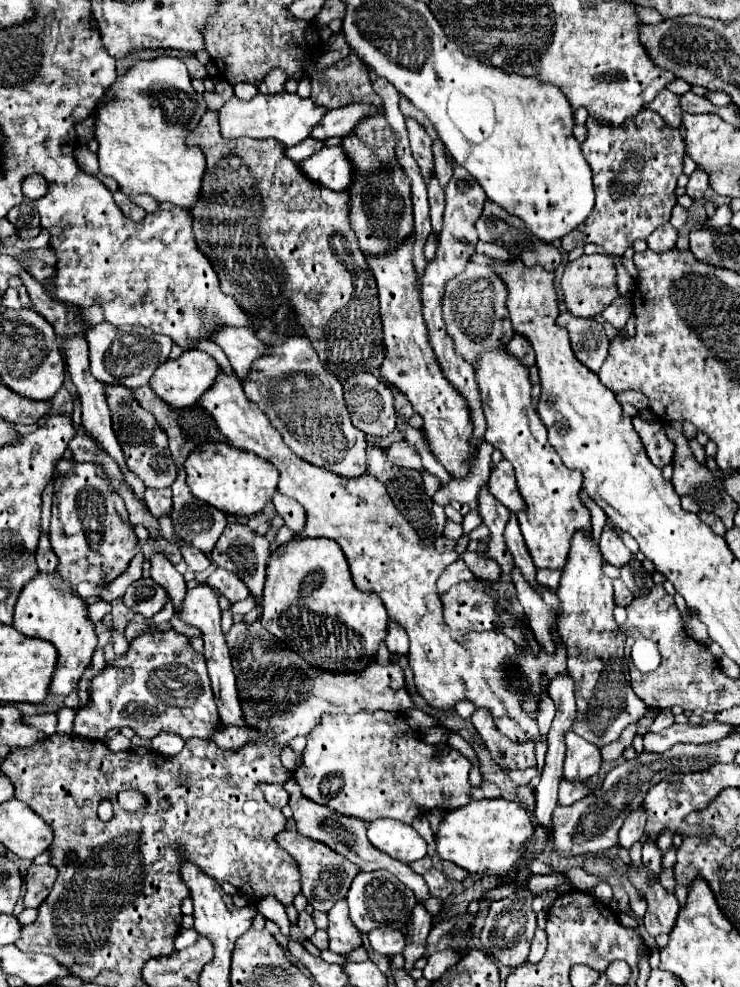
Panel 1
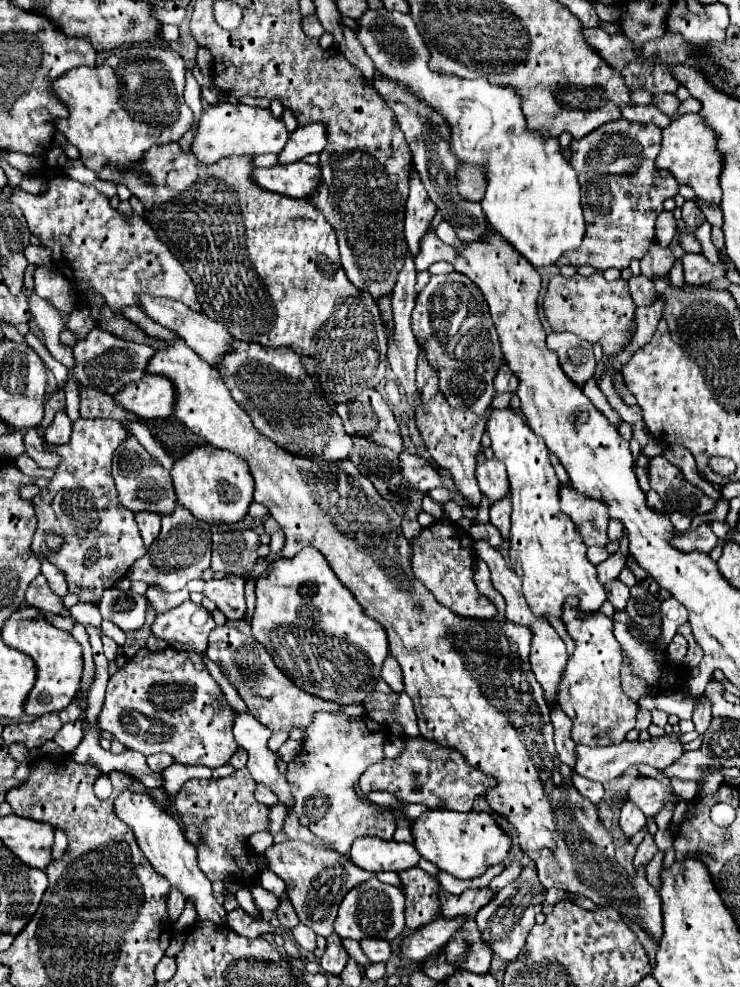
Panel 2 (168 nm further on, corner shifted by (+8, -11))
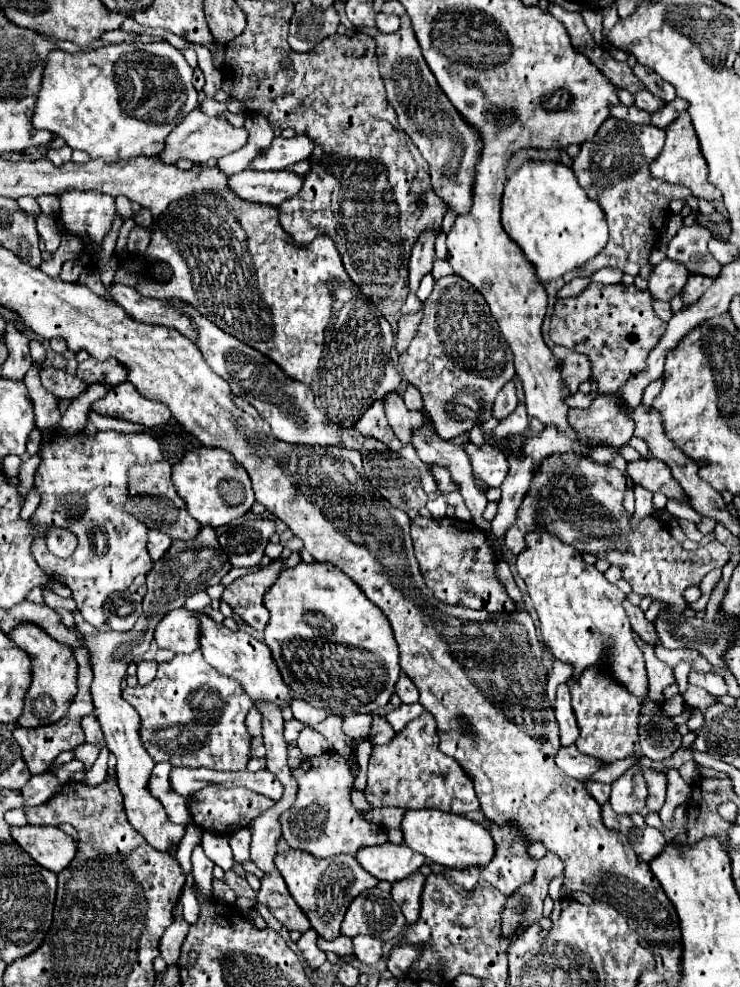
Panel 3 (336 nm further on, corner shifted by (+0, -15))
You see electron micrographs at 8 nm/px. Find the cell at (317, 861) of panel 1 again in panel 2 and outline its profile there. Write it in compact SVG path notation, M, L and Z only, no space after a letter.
M302 841L274 843L272 847L266 849L264 855L268 859L268 867L280 879L284 879L288 887L288 899L294 905L300 921L322 937L328 937L334 931L334 919L338 915L342 895L346 895L346 891L372 877L370 871L356 867L350 859L342 857L340 853L314 847Z

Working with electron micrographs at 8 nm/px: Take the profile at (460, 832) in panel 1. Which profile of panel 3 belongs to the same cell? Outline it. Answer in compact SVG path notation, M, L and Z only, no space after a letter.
M408 809L404 811L400 831L404 835L404 843L416 851L426 855L426 859L440 863L448 869L468 869L472 865L486 865L494 857L494 839L488 831L462 815L450 815L434 809Z

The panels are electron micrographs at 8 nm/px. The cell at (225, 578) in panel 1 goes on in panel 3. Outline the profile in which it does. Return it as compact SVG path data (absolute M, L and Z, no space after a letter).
M272 561L264 569L256 573L248 573L244 577L234 579L222 593L222 601L226 601L236 615L240 615L250 627L262 631L268 625L268 611L262 603L262 595L274 581L280 571L284 571L284 561Z

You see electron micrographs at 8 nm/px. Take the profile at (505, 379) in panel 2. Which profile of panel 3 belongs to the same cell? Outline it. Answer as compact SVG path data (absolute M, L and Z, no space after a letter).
M506 383L506 387L502 387L502 391L498 393L496 401L494 401L494 409L492 409L492 417L502 421L506 419L518 405L518 397L516 397L516 387L514 383Z

